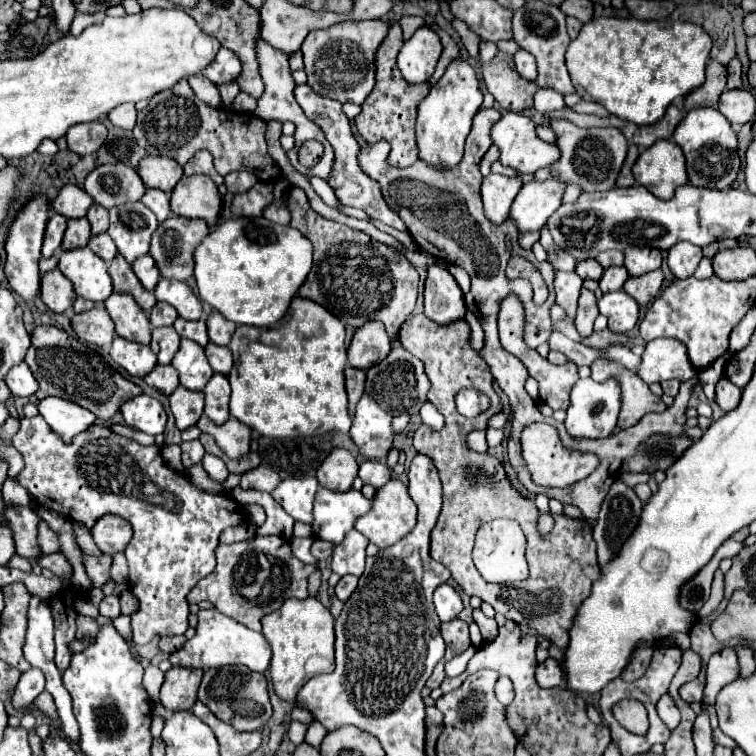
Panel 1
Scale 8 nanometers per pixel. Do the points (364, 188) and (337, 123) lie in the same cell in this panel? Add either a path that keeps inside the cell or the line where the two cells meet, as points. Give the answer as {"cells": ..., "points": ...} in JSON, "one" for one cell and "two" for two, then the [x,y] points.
{"cells":"one","points":[[361,180]]}

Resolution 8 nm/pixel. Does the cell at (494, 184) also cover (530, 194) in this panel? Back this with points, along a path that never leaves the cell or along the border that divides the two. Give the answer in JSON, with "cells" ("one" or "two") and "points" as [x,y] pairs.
{"cells":"two","points":[[510,218],[510,210],[513,201],[517,198],[517,195],[519,194],[521,187],[524,185]]}

